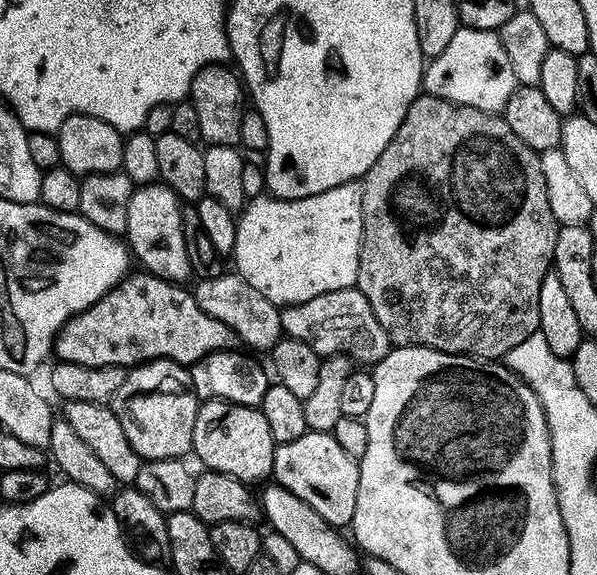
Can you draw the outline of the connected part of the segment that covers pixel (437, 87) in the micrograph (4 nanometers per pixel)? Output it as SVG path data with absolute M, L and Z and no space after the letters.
M463 25L457 26L454 37L450 37L442 53L427 60L422 80L423 90L429 95L493 113L503 112L517 86L514 68L510 65L510 57L506 57L506 49L502 49L499 34Z

